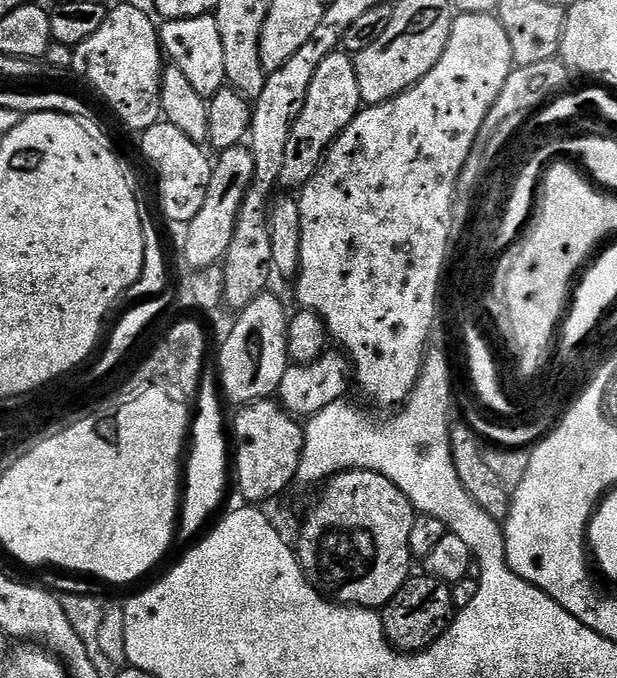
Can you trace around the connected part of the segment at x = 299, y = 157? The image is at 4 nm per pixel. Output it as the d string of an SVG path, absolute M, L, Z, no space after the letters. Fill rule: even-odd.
M343 50L334 51L322 58L322 62L318 62L318 70L314 70L310 88L306 90L306 102L292 124L279 183L288 187L285 188L288 190L299 189L305 184L315 174L326 149L340 136L340 131L356 117L361 107L355 59Z

